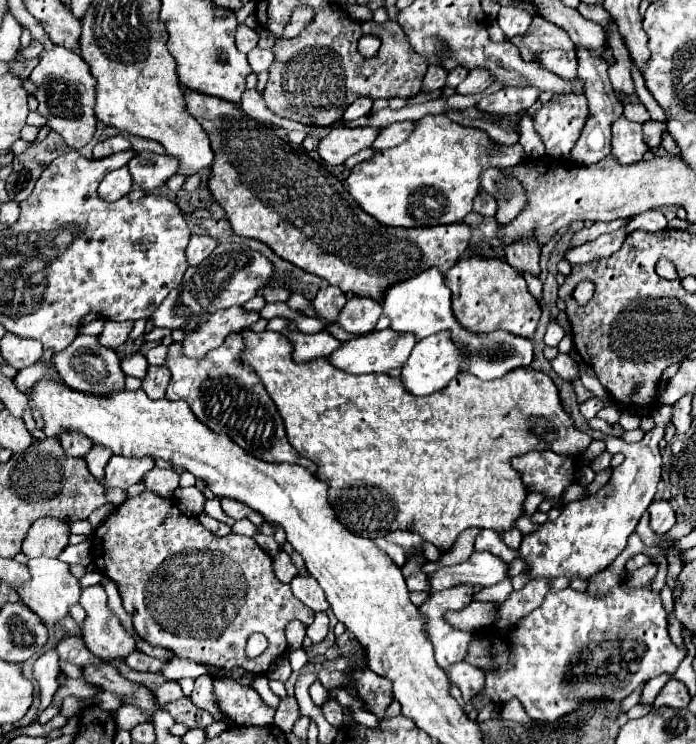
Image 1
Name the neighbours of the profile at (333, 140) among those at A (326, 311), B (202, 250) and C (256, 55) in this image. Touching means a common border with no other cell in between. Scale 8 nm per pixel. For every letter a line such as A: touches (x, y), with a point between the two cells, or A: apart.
A: apart
B: apart
C: apart

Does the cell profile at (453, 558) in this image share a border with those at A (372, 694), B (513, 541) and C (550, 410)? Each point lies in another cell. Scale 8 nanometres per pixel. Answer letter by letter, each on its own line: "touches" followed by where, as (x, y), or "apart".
A: apart
B: apart
C: touches (459, 534)

